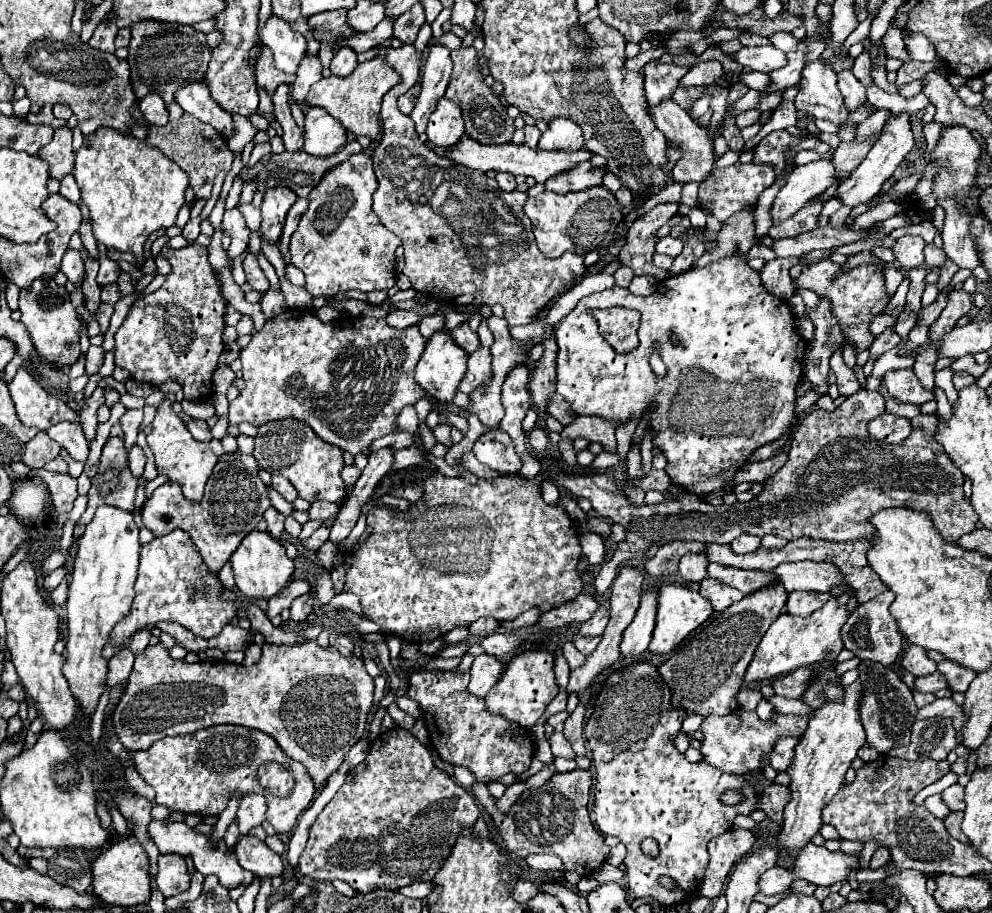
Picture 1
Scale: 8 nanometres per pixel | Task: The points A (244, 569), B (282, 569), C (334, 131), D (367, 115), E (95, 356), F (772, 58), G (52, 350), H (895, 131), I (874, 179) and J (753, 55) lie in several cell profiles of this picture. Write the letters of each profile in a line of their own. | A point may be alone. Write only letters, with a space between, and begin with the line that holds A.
A B
C
D
E
F J
G
H I

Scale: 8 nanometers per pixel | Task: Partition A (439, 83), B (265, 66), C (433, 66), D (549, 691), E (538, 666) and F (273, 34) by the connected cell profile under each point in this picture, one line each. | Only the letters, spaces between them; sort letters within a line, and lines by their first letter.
A C
B
D E
F

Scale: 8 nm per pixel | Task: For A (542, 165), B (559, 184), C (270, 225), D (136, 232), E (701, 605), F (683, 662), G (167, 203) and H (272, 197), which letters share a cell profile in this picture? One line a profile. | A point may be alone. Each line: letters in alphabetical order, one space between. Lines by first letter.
A
B
C H
D G
E
F

